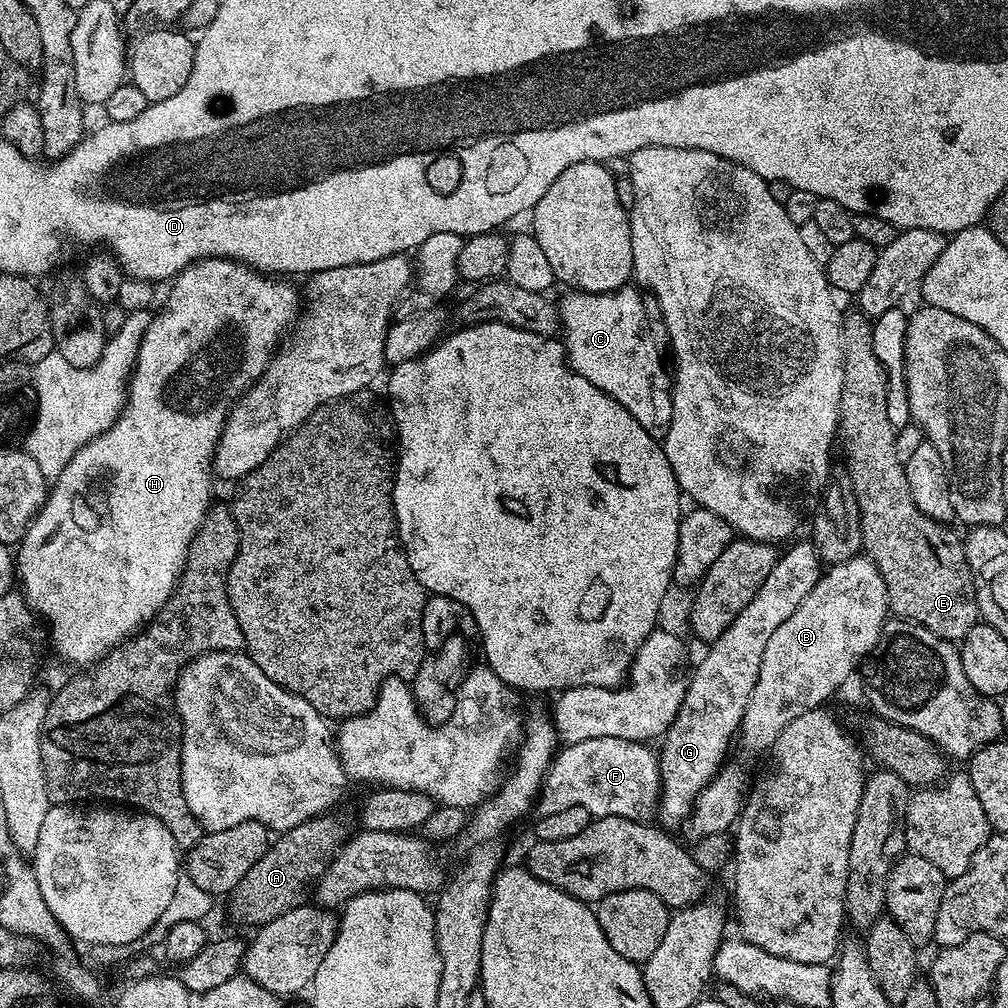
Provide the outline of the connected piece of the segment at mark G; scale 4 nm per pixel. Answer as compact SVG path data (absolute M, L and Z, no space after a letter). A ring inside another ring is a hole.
M811 542L796 544L789 552L781 551L776 564L766 574L766 582L754 594L754 598L730 622L730 626L716 640L707 645L708 653L687 681L685 698L672 725L662 737L664 745L658 748L660 762L659 823L665 829L676 827L687 821L694 802L704 787L724 767L728 747L733 747L734 737L740 731L740 723L746 714L750 694L754 694L754 682L758 682L758 670L762 666L762 653L770 637L794 610L798 602L814 590L822 575L822 561Z

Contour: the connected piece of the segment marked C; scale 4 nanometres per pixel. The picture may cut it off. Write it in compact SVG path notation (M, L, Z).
M625 286L616 292L565 291L565 296L558 300L562 343L568 365L573 370L582 374L586 382L594 382L598 390L610 394L619 404L626 406L626 410L630 410L630 414L638 418L638 422L646 431L660 434L667 429L672 417L670 368L666 363L665 353L663 356L659 346L656 345L656 336L652 333L651 322L648 321L648 308L640 297L641 289L632 287Z

